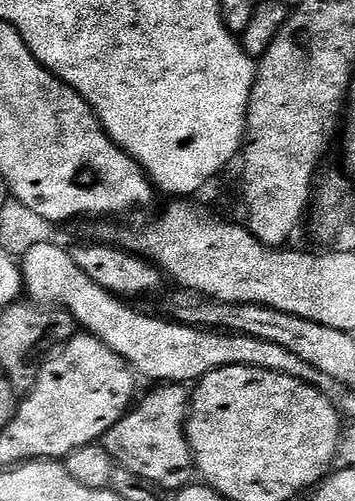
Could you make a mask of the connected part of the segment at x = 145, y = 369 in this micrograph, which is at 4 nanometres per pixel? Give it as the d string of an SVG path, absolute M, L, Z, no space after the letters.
M48 242L33 244L21 257L21 273L23 289L30 301L41 306L62 308L68 315L71 313L83 325L80 327L86 333L97 336L124 358L140 379L152 378L155 384L194 384L217 368L253 366L300 378L302 382L309 382L324 392L332 389L331 379L277 344L250 338L248 334L185 326L182 322L168 320L163 316L154 318L151 314L138 314L131 307L134 305L120 300L101 288L101 284L89 280L89 276L85 276L85 272L73 264L70 249L54 247Z

